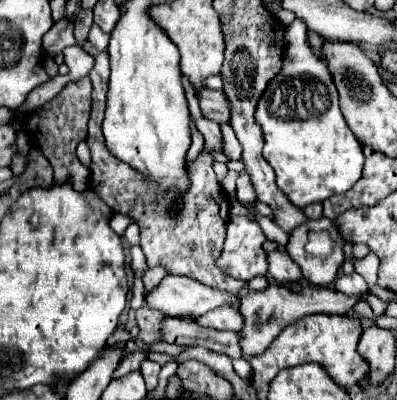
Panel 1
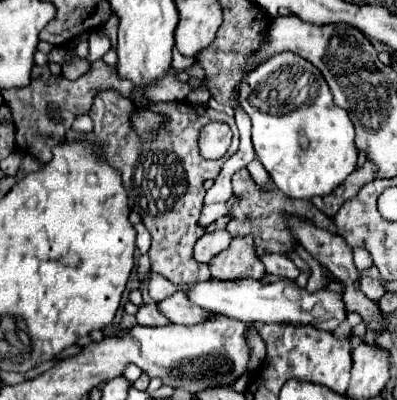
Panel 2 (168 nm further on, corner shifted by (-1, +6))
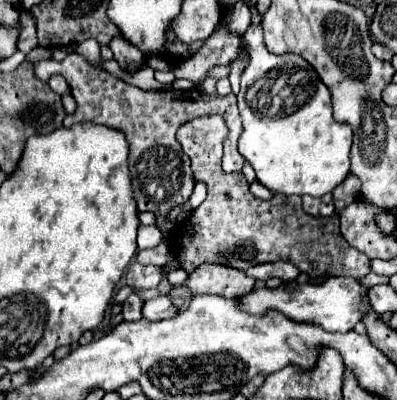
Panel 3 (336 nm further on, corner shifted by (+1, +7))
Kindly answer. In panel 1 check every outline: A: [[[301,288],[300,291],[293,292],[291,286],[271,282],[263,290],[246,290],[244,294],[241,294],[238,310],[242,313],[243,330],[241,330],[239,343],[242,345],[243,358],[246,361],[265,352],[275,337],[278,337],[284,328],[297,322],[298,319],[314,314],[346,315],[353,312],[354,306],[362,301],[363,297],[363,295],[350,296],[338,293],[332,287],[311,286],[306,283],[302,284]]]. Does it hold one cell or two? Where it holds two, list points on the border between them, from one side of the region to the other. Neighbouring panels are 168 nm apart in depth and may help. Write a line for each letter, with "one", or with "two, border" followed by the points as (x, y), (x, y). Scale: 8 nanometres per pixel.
A: one

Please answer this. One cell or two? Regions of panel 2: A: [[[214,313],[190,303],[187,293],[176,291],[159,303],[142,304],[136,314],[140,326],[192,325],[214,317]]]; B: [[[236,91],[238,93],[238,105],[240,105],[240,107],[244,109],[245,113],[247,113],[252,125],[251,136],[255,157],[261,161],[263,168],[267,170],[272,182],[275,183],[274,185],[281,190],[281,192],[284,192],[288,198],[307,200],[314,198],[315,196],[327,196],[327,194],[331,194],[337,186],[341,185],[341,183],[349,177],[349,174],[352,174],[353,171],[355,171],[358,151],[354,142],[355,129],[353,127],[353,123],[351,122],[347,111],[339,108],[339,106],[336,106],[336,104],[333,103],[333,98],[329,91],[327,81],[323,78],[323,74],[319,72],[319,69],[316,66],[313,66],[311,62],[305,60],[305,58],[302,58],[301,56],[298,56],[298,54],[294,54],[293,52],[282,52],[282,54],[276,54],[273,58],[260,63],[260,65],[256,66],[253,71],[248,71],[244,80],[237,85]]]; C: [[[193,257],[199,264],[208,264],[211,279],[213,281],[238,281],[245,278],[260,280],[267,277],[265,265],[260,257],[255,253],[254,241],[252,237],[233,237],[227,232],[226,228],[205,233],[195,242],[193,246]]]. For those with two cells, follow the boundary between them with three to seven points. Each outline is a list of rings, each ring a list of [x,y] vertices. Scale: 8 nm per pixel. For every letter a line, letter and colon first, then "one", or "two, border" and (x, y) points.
A: two, border (156, 303), (157, 309), (170, 324)
B: one
C: two, border (233, 239), (220, 251), (208, 263)

